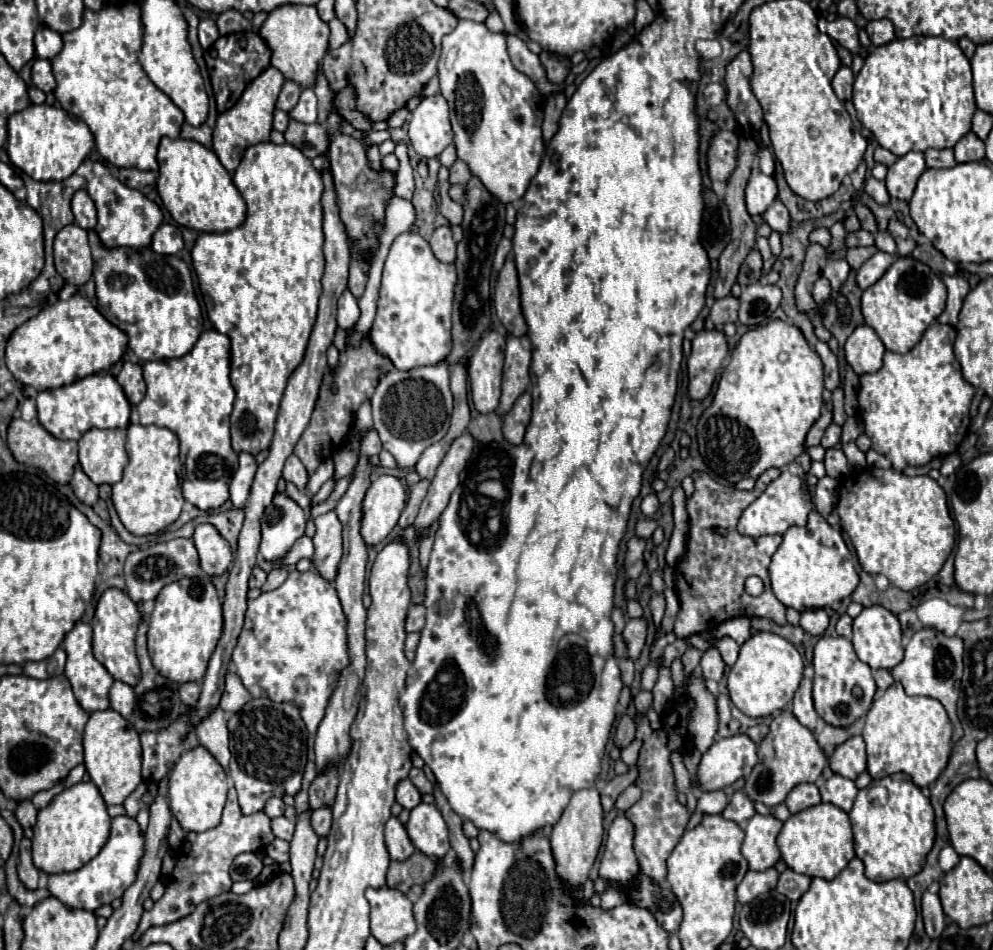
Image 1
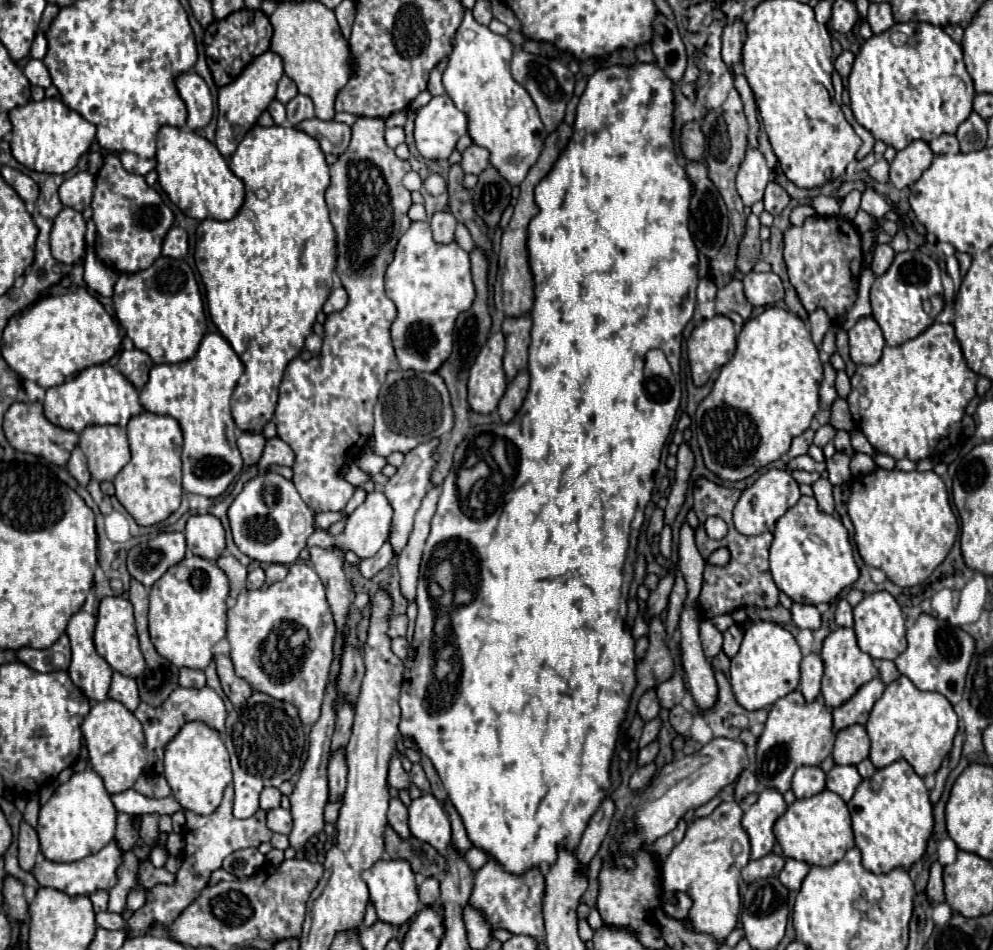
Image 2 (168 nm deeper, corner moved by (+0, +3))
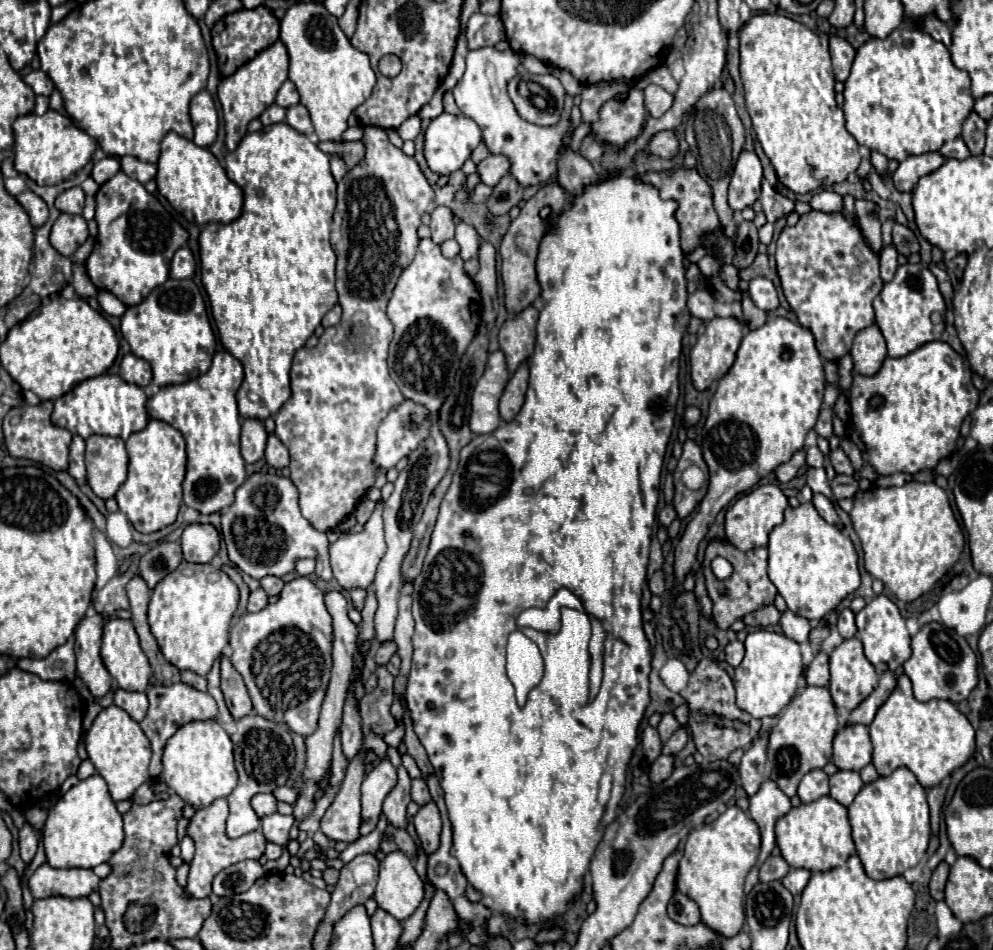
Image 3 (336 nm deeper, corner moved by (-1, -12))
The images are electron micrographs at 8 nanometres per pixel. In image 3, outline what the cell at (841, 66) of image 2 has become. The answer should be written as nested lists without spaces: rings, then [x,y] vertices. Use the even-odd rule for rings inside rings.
[[[832,34],[830,36],[830,56],[832,56],[832,68],[834,68],[836,80],[844,82],[850,74],[856,50],[844,38]]]

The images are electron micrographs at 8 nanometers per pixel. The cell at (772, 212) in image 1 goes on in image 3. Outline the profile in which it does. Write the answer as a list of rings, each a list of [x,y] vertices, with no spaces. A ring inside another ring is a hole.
[[[762,180],[762,194],[760,194],[760,202],[762,202],[762,210],[768,218],[768,222],[776,222],[782,216],[788,216],[794,210],[794,202],[788,200],[786,196],[778,194],[768,180]]]

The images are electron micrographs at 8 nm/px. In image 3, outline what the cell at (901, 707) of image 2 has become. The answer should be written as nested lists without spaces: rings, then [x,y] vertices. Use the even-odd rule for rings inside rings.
[[[904,674],[898,676],[898,686],[878,708],[868,728],[874,744],[872,764],[878,774],[888,776],[896,768],[906,766],[924,788],[938,786],[952,770],[964,766],[976,748],[974,728],[968,718],[948,700],[918,702],[912,694],[912,682]]]

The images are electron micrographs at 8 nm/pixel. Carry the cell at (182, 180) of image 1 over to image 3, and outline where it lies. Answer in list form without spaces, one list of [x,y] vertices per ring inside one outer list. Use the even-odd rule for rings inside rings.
[[[168,132],[162,140],[156,184],[158,192],[170,202],[170,206],[198,226],[212,220],[228,224],[242,212],[242,190],[226,176],[226,170],[216,160],[216,156],[208,148],[200,148],[176,132]]]

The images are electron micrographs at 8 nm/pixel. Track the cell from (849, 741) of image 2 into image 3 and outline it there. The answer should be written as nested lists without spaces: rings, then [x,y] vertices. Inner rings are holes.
[[[846,724],[834,736],[834,756],[832,762],[840,770],[862,770],[872,762],[872,742],[868,726]]]

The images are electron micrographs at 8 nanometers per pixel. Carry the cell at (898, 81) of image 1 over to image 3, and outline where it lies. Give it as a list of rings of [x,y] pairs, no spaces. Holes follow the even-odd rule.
[[[896,28],[894,32],[890,32],[886,38],[870,38],[868,42],[864,42],[858,52],[856,52],[856,58],[854,58],[854,64],[852,64],[852,72],[848,76],[848,80],[844,82],[844,114],[846,114],[846,130],[856,138],[856,142],[860,146],[868,146],[870,150],[876,150],[880,154],[884,154],[888,160],[906,160],[908,156],[912,154],[924,154],[924,152],[934,152],[934,150],[940,150],[944,142],[948,140],[954,140],[962,134],[962,122],[966,120],[966,116],[972,112],[974,108],[974,98],[970,94],[970,76],[964,72],[964,70],[958,70],[952,60],[950,60],[950,52],[948,48],[934,40],[930,34],[922,32],[922,30],[916,30],[916,28]]]

